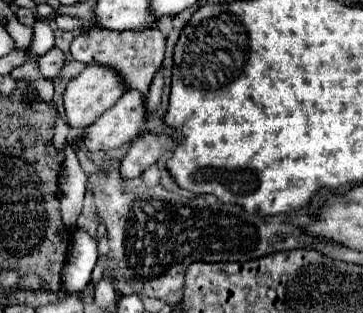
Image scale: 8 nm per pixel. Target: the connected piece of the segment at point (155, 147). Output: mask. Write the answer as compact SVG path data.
M145 133L143 137L135 139L131 147L127 149L125 157L121 159L121 177L123 179L135 179L147 169L149 165L157 163L161 155L165 155L173 147L173 139L169 135L151 135Z

